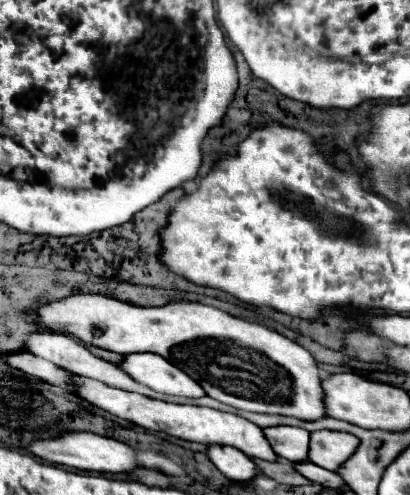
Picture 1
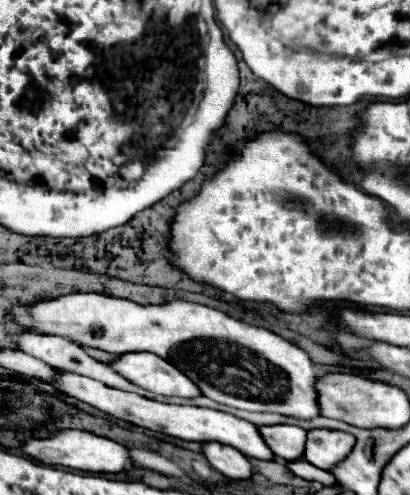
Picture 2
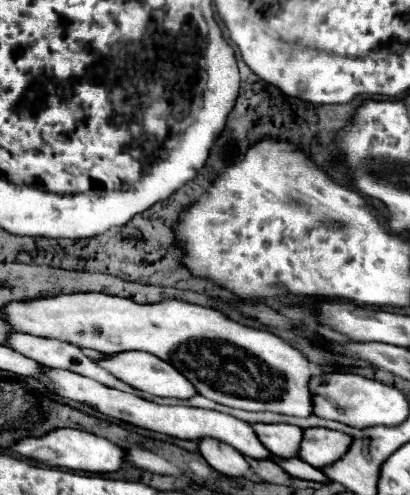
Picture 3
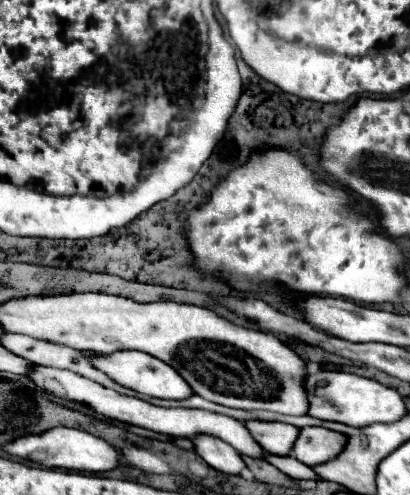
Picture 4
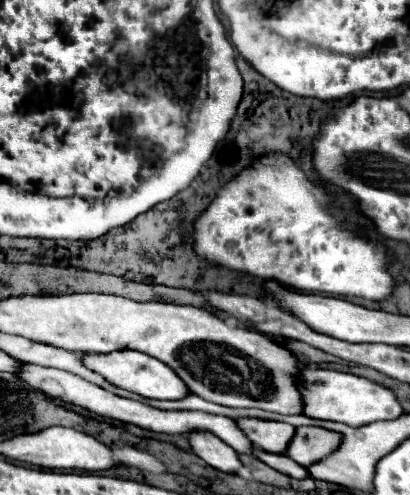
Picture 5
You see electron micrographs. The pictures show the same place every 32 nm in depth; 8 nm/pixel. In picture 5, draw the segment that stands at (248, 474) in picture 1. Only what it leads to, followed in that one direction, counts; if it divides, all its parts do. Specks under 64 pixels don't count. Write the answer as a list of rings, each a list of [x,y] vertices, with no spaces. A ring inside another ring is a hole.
[[[204,430],[190,432],[188,442],[190,442],[190,452],[194,452],[208,466],[220,472],[238,472],[242,466],[238,454],[220,438],[216,438],[212,432],[204,432]]]

